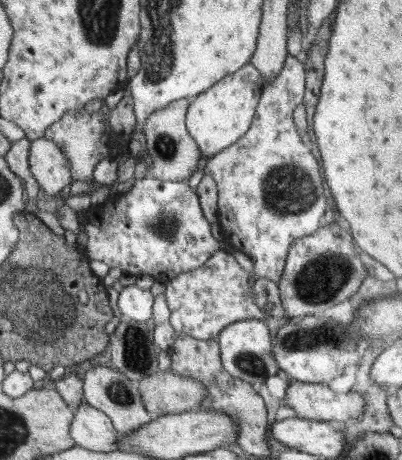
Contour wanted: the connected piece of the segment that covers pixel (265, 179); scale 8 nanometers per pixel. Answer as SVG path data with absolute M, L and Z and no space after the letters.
M289 54L283 71L270 86L264 88L251 129L231 147L207 158L205 173L217 181L219 189L219 224L226 241L253 260L252 280L266 277L279 283L287 264L292 242L320 230L320 221L328 209L328 197L322 177L322 165L316 162L305 137L300 137L294 123L294 109L304 101L307 72L298 57Z

